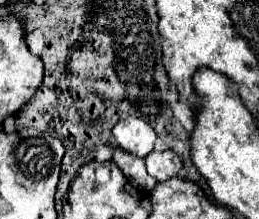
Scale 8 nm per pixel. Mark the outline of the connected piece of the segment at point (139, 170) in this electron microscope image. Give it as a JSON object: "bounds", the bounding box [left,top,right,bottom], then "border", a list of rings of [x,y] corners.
{"bounds":[108,143,156,193],"border":[[[108,143],[108,147],[114,149],[112,161],[116,161],[116,165],[128,177],[128,181],[132,181],[136,187],[144,189],[146,193],[150,193],[154,189],[154,185],[156,185],[156,179],[148,175],[146,165],[144,165],[144,159],[142,157],[136,157],[132,153],[126,153],[124,149],[120,149],[118,145],[112,145],[112,143]]]}

